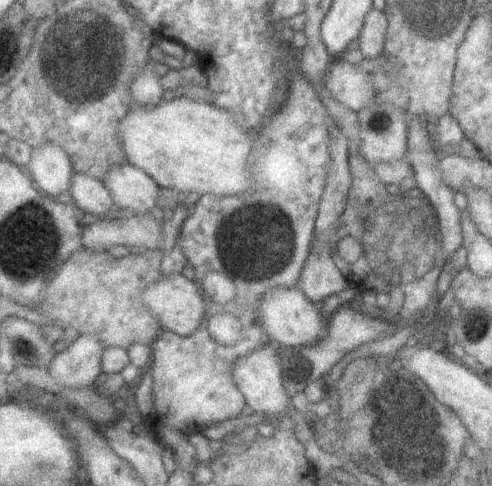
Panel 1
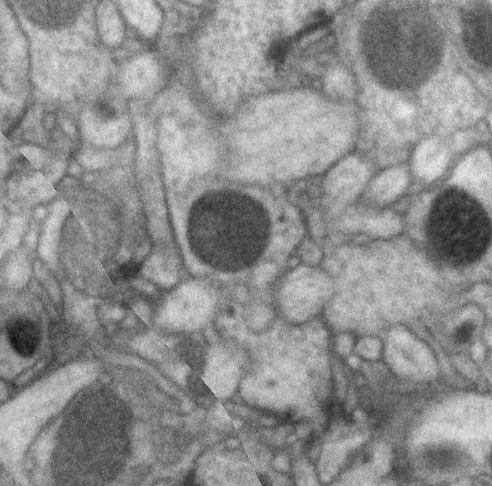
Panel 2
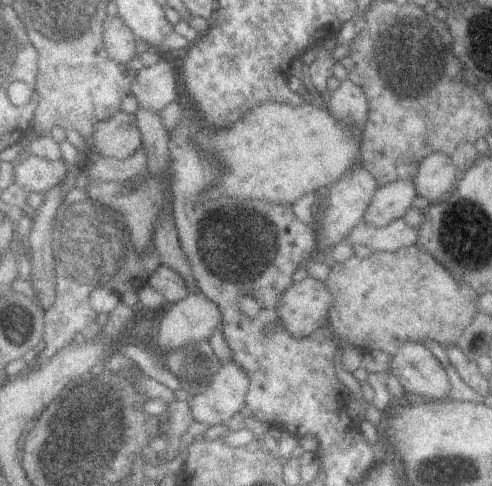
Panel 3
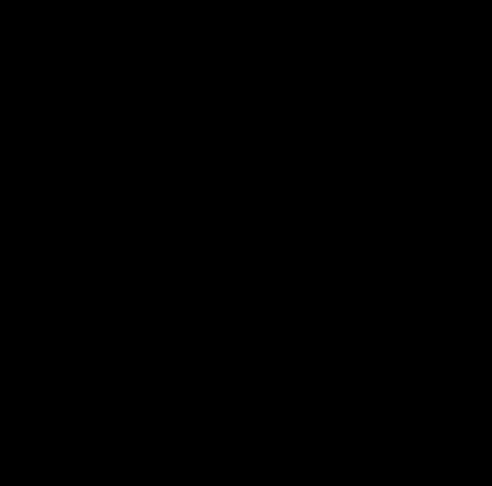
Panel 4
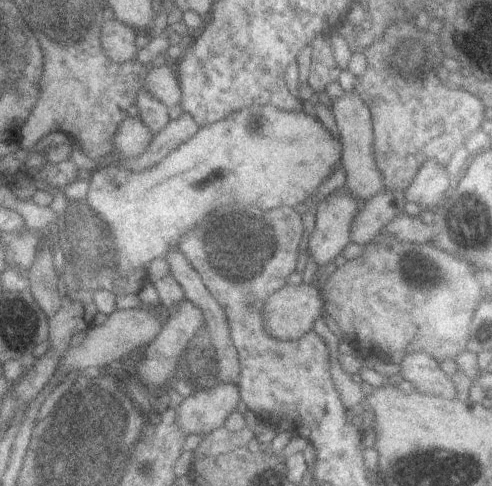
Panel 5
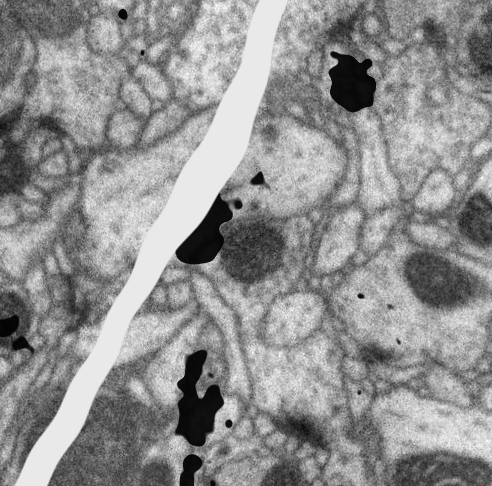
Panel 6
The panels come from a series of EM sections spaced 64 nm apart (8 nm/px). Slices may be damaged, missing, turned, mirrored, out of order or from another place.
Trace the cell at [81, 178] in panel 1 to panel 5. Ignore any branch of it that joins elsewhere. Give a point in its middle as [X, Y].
[374, 215]

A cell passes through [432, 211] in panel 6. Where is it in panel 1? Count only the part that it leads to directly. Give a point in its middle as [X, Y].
[48, 166]

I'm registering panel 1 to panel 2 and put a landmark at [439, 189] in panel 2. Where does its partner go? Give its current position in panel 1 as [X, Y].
[44, 201]

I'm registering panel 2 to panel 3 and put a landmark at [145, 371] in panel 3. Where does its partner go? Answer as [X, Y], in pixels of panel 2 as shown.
[153, 383]

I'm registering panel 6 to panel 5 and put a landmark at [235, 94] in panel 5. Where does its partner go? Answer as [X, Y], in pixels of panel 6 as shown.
[220, 87]

